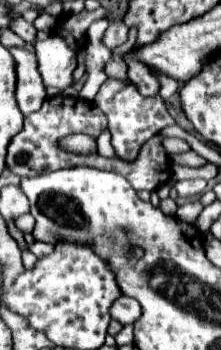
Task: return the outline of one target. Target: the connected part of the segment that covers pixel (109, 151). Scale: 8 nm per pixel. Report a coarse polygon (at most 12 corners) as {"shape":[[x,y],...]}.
{"shape":[[108,129],[98,137],[97,151],[104,157],[119,159],[111,145]]}

